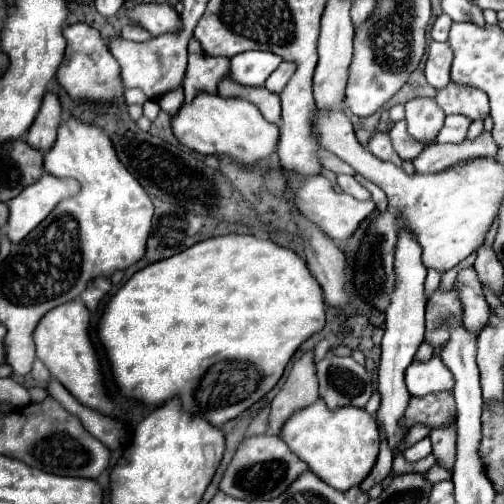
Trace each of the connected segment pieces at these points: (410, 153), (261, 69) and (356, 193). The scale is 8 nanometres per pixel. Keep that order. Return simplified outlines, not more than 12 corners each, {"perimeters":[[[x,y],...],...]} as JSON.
{"perimeters":[[[395,122],[389,134],[397,154],[413,160],[429,144],[407,134],[407,122]],[[261,50],[231,58],[231,80],[261,86],[269,68],[283,62]],[[337,176],[343,192],[357,200],[369,200],[371,192],[353,176]]]}

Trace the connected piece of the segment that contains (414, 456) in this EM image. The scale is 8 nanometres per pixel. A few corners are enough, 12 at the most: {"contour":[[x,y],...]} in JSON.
{"contour":[[429,438],[419,440],[417,444],[405,450],[409,462],[429,456],[433,452]]}

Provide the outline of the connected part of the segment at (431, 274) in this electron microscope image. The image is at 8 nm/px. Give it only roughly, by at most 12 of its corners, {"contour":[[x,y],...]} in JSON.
{"contour":[[434,269],[427,271],[425,296],[439,287],[442,274]]}

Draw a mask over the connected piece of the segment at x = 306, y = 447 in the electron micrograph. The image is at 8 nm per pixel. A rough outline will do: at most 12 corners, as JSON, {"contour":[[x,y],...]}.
{"contour":[[353,406],[293,414],[281,436],[341,492],[379,454],[375,416]]}

